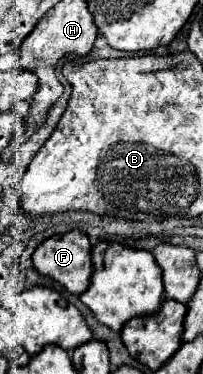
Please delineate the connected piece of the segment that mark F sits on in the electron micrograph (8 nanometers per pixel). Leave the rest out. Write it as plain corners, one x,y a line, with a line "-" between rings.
71,230
59,236
51,236
47,238
35,252
33,252
33,268
39,274
51,276
53,280
57,280
59,284
63,284
71,294
83,294
85,288
89,286
89,278
91,278
91,244
85,232
81,230

